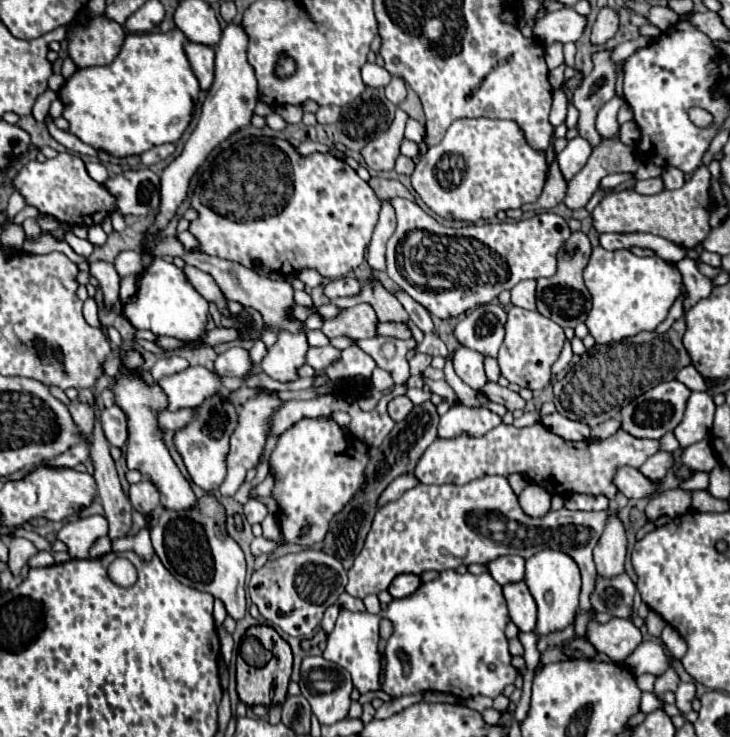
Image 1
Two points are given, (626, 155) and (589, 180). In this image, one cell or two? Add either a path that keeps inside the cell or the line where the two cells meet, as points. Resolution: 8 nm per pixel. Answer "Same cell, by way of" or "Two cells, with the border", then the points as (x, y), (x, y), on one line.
Same cell, by way of (597, 165)

